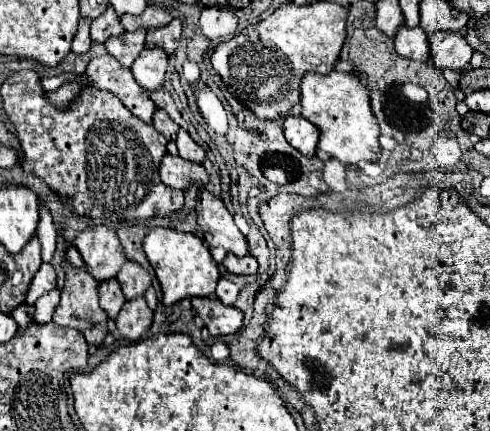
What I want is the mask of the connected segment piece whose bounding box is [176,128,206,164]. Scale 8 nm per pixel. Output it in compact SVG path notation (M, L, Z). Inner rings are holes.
M180 128L180 130L178 130L176 144L178 144L178 152L180 152L180 156L182 156L182 158L192 160L192 162L200 162L200 164L202 164L202 160L204 160L204 156L206 156L206 152L204 152L204 148L202 148L202 146L198 146L198 144L190 138L190 134L188 134L184 128Z

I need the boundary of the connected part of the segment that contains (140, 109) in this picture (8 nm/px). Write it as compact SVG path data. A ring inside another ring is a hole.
M110 54L92 58L86 68L86 75L90 84L81 85L82 87L114 90L114 94L124 102L124 106L128 106L132 114L136 114L144 122L152 120L152 114L156 110L154 102L150 100L148 92L134 80L132 72L124 68L116 58L112 58Z

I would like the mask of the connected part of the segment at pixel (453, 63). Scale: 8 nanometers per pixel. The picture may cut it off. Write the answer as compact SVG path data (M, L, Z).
M440 30L430 36L430 56L438 70L464 70L472 58L472 46L462 32Z

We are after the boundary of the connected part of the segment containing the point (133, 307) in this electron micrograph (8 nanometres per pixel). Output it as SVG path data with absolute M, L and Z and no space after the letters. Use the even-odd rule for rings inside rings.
M144 296L126 300L116 318L120 334L132 342L136 342L150 328L150 324L152 324L152 310L148 308Z

